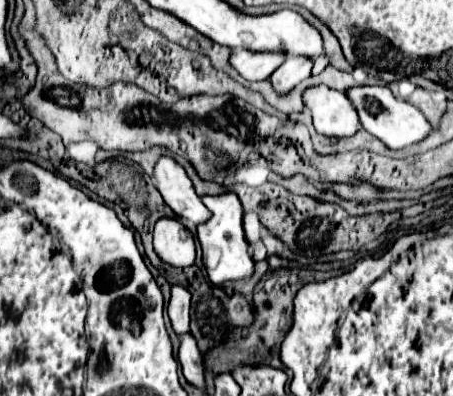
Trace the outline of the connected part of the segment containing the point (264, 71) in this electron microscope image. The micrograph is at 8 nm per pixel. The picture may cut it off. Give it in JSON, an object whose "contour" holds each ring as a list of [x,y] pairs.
{"contour":[[[235,50],[229,58],[229,64],[249,82],[261,82],[267,80],[277,68],[279,64],[285,60],[285,56],[265,56],[263,54],[255,54],[249,50]]]}

